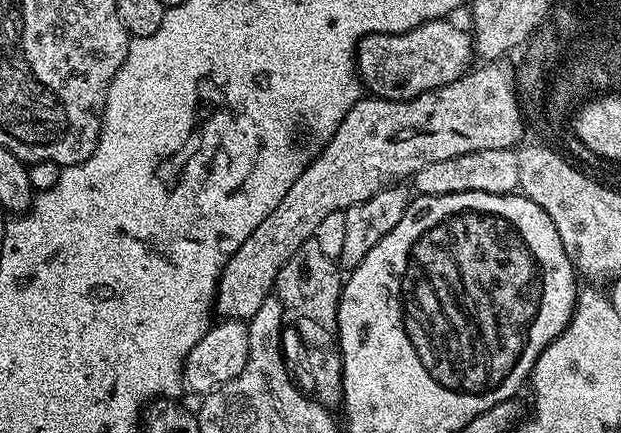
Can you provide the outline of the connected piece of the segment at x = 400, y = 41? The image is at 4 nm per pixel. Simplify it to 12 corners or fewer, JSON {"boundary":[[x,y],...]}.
{"boundary":[[448,18],[357,44],[357,75],[378,99],[414,99],[475,63]]}

